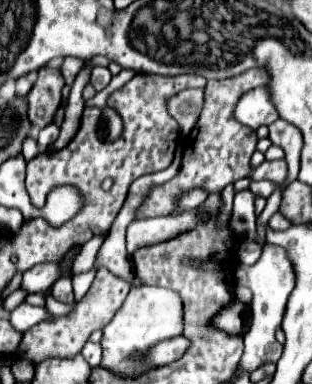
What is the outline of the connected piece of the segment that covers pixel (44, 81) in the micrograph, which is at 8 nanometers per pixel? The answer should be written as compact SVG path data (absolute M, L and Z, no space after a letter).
M43 66L39 70L37 82L33 84L31 92L27 94L29 100L29 120L37 124L39 128L45 128L53 122L57 108L61 106L61 88L65 80L61 76L61 70L53 70L49 66Z

